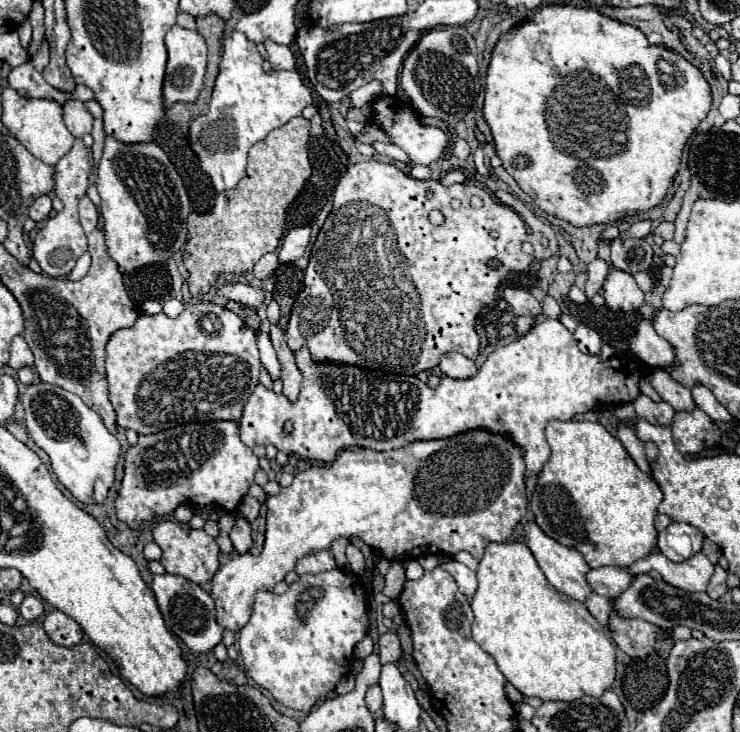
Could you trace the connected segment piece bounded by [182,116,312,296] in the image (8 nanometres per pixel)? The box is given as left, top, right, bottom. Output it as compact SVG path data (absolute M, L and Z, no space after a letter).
M302 116L272 130L248 152L246 176L238 188L220 192L214 206L204 212L192 212L187 221L190 240L184 246L184 266L190 272L188 286L194 296L206 294L220 274L242 274L268 252L274 252L286 228L286 210L300 194L312 168L308 160L310 122Z

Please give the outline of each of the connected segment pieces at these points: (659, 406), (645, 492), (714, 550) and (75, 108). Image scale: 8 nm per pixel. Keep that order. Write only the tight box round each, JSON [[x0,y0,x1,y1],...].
[[632,394,674,426],[530,420,662,568],[702,539,721,565],[64,98,94,138]]

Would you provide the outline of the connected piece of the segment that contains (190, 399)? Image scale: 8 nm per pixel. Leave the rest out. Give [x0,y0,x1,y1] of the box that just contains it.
[106,304,260,434]

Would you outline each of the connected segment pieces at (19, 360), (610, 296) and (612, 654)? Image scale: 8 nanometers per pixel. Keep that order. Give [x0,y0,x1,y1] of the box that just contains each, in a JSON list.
[[8,336,34,370],[604,268,644,310],[470,542,616,702]]

